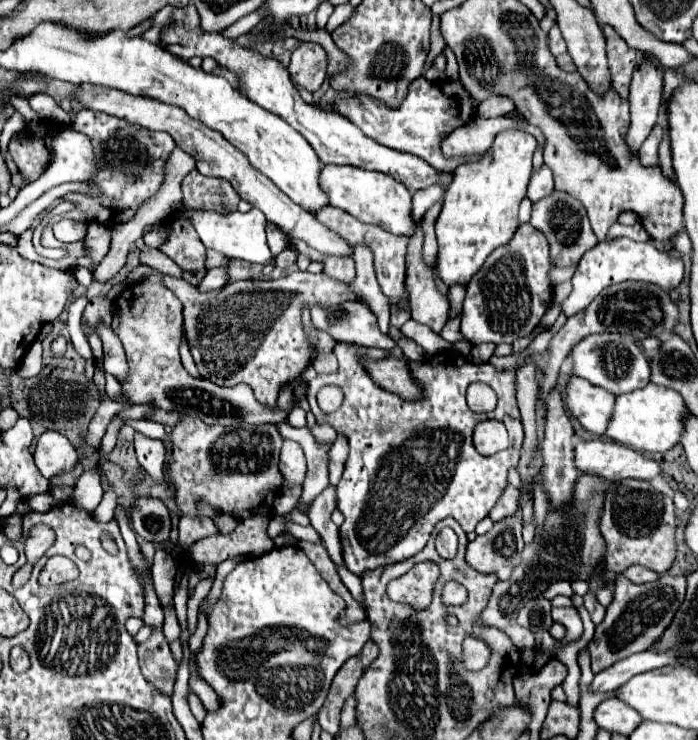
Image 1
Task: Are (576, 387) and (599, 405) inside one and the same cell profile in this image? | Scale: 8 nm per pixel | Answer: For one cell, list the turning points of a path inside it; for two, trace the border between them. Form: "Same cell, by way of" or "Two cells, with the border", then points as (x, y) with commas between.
Same cell, by way of (595, 405)

